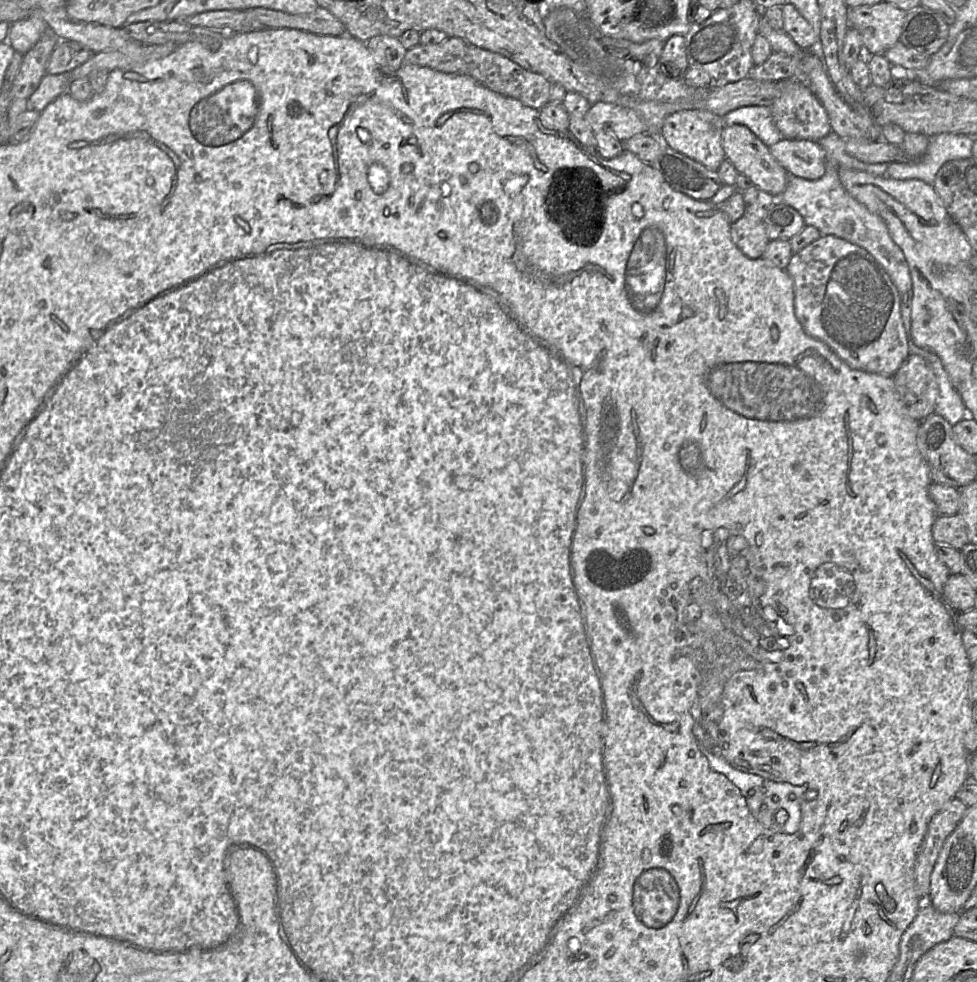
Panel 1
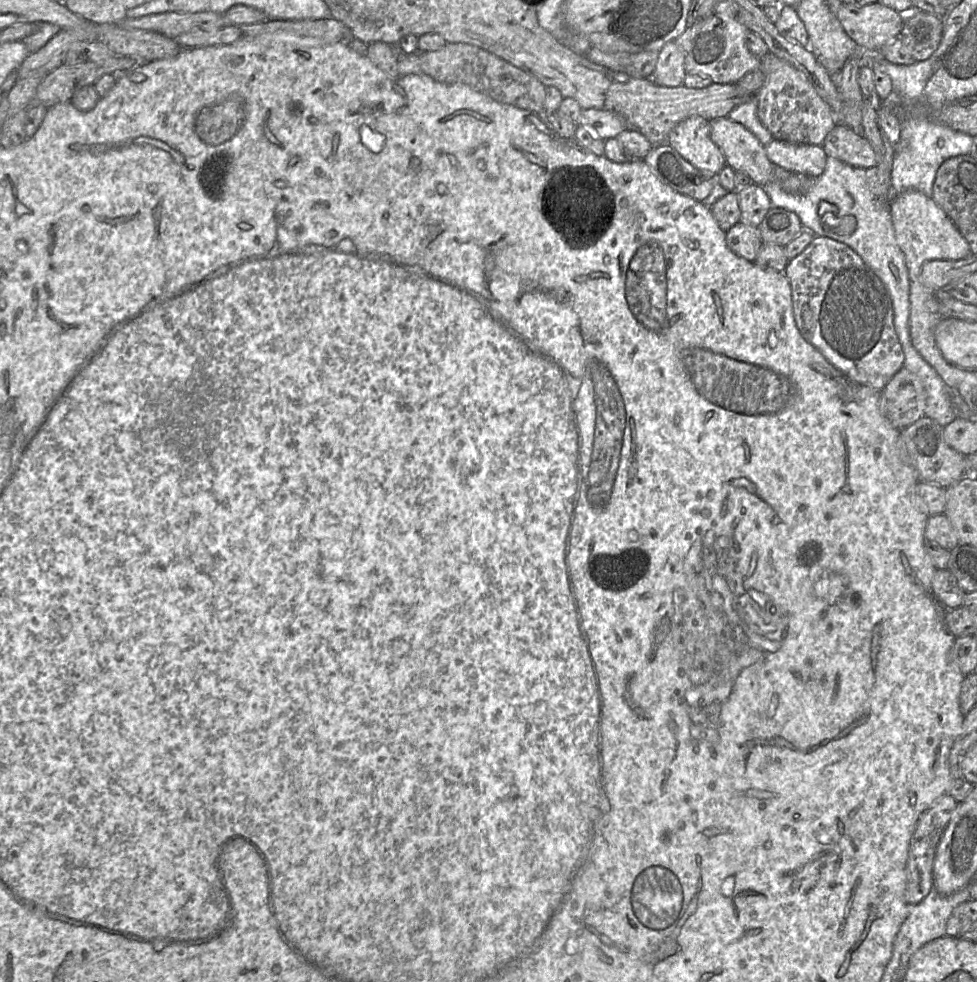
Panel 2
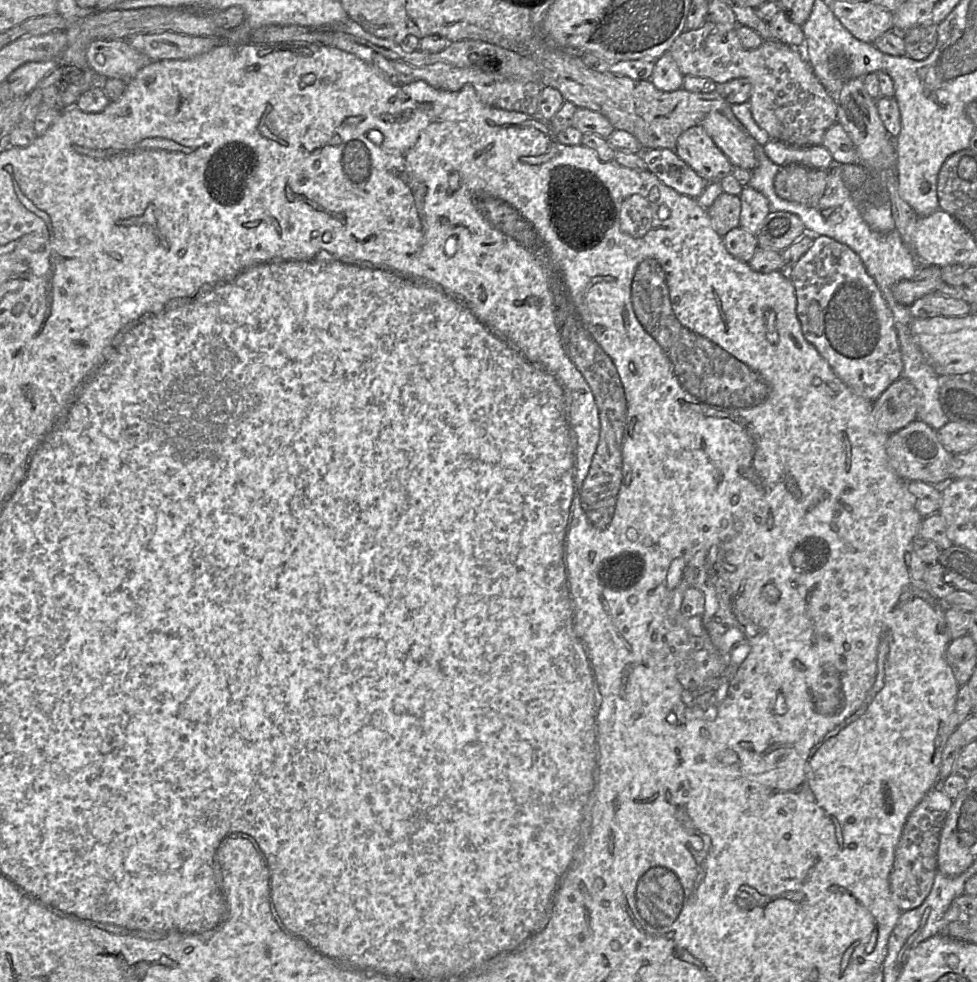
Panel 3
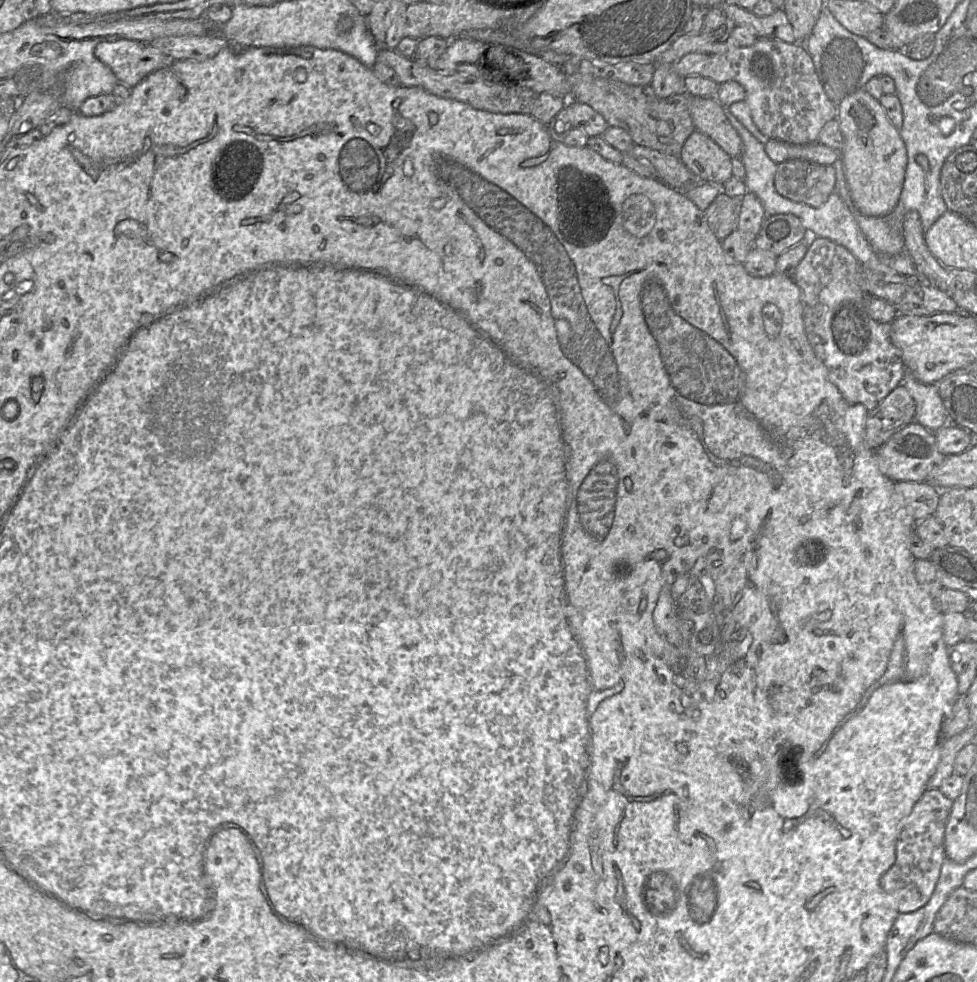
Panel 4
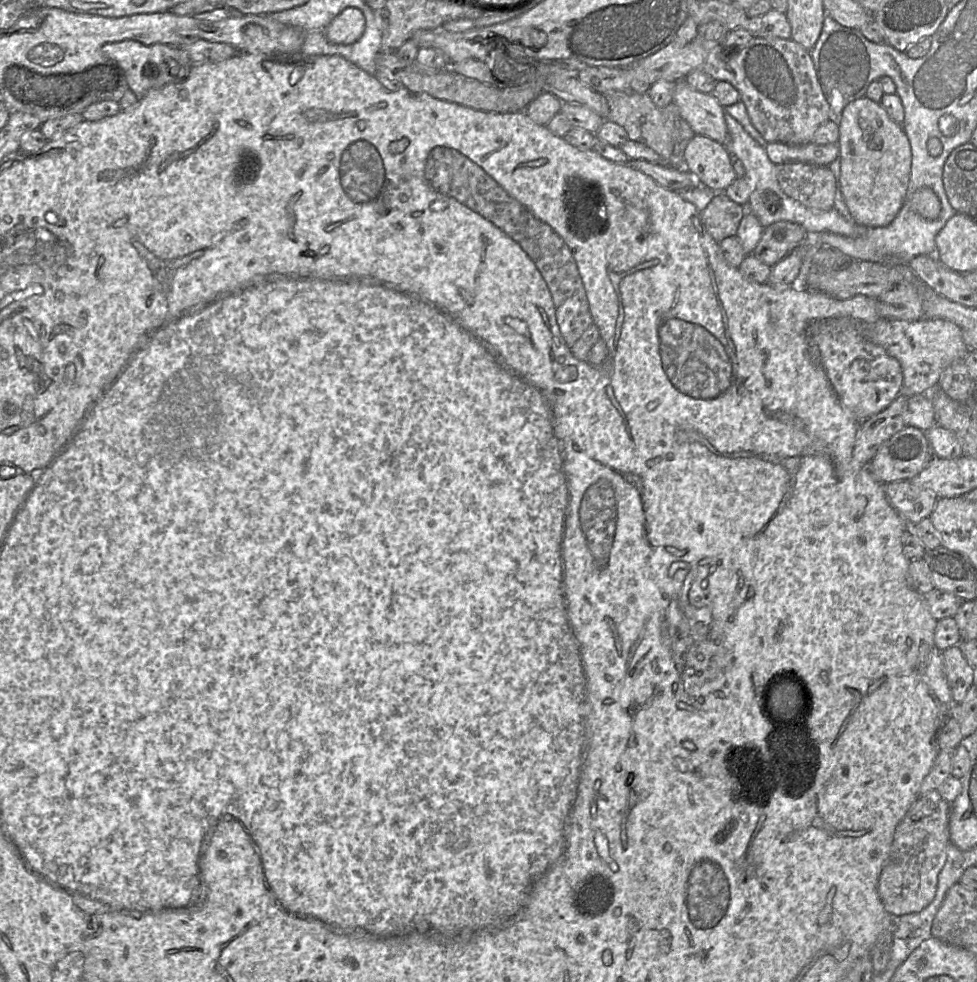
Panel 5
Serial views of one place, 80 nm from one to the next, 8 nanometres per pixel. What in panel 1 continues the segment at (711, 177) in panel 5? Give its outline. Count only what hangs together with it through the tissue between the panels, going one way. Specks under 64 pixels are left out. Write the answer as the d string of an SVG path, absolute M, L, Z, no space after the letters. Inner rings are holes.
M706 109L682 110L669 115L665 119L658 138L664 146L686 155L710 170L717 171L721 163L726 159L721 143L724 127L723 117Z

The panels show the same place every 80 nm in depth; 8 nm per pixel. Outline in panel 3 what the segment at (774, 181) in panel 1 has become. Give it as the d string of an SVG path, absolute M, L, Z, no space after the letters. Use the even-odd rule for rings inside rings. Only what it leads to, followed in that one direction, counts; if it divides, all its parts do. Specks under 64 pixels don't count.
M718 111L708 113L701 125L733 167L752 171L757 166L754 146L758 142L744 127L735 126Z

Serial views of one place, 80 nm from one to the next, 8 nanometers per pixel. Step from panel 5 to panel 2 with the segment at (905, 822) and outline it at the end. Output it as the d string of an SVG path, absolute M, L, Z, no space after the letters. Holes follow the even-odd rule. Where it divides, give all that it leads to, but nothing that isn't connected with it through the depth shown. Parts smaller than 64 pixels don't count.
M949 793L943 794L923 811L917 820L915 831L910 840L906 863L905 901L909 905L916 905L921 902L933 887L933 866L936 849L957 804L958 802Z

